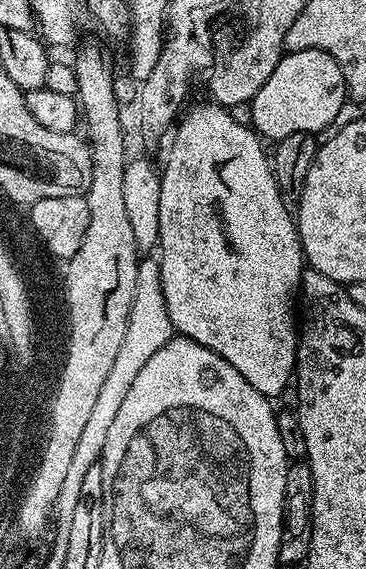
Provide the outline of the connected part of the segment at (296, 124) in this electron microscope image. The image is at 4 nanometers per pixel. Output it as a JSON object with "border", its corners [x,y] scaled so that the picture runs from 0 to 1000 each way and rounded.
{"border":[[[869,86],[792,90],[760,107],[760,121],[738,128],[727,149],[691,170],[689,223],[702,237],[740,248],[792,241],[792,234],[872,234],[913,213],[948,174],[940,123],[910,97]]]}

